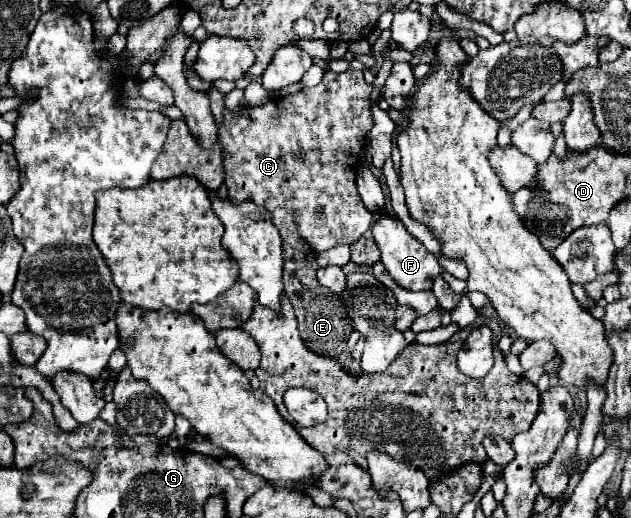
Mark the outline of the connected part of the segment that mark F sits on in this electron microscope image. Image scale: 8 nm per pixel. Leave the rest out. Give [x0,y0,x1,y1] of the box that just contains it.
[371,212,441,290]

